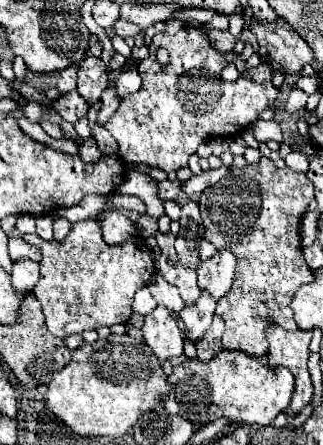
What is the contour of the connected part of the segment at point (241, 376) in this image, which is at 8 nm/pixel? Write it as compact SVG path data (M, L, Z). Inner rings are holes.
M221 351L213 361L197 361L197 359L187 359L183 365L173 369L173 373L167 379L173 389L165 397L163 405L169 415L179 415L195 425L207 425L219 417L227 419L229 423L257 423L257 425L269 425L281 411L289 407L295 379L287 369L275 369L271 371L261 359L241 353L241 351Z

